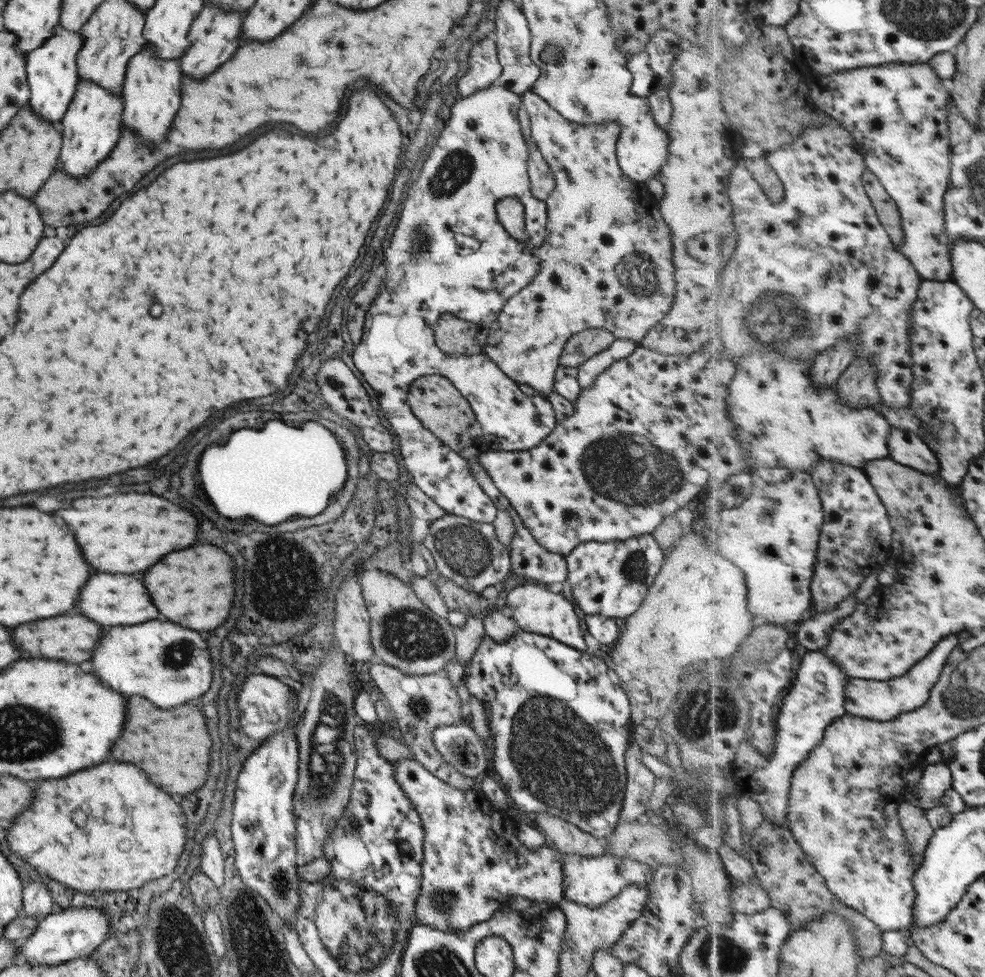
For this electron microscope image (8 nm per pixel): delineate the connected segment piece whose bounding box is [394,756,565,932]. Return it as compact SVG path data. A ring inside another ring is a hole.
M400 757L394 761L394 778L414 804L424 828L424 860L420 895L416 901L416 922L442 932L466 932L472 926L490 920L496 911L509 906L514 896L526 900L542 900L558 904L563 900L564 873L556 851L548 845L530 850L520 843L517 833L519 819L506 810L496 809L479 789L458 789L434 776L415 758Z

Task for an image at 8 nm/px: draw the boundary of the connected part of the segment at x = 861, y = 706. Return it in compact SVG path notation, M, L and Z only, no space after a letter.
M948 636L930 655L904 676L894 677L892 680L868 680L859 678L850 678L848 689L846 689L846 708L848 713L860 718L870 718L870 720L880 720L884 722L896 720L900 715L917 711L925 707L930 702L934 687L940 681L946 665L949 663L953 652L960 645L958 636Z

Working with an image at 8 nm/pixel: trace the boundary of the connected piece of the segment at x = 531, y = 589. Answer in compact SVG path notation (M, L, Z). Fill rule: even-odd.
M543 584L520 585L507 594L505 610L524 632L547 636L578 651L586 652L587 646L582 626L580 626L580 618L572 602L568 601L562 593L549 591L548 587Z

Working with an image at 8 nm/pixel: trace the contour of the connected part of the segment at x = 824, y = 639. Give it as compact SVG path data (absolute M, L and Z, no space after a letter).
M852 593L848 599L844 599L838 609L832 611L818 611L814 613L814 617L810 617L804 624L800 624L795 628L796 639L807 650L818 651L822 647L830 645L831 636L834 633L836 623L840 623L842 619L852 616L858 608L857 593Z

